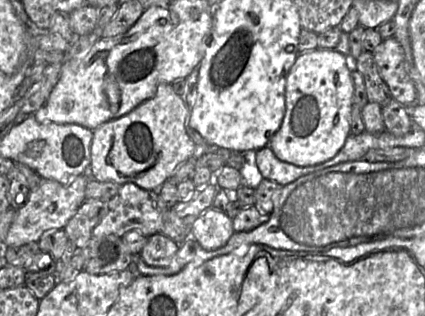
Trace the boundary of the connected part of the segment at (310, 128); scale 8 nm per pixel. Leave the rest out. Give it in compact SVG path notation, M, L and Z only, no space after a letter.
M316 48L297 55L286 80L283 120L267 145L280 161L307 167L323 163L340 151L350 135L353 70L352 57L335 49Z

